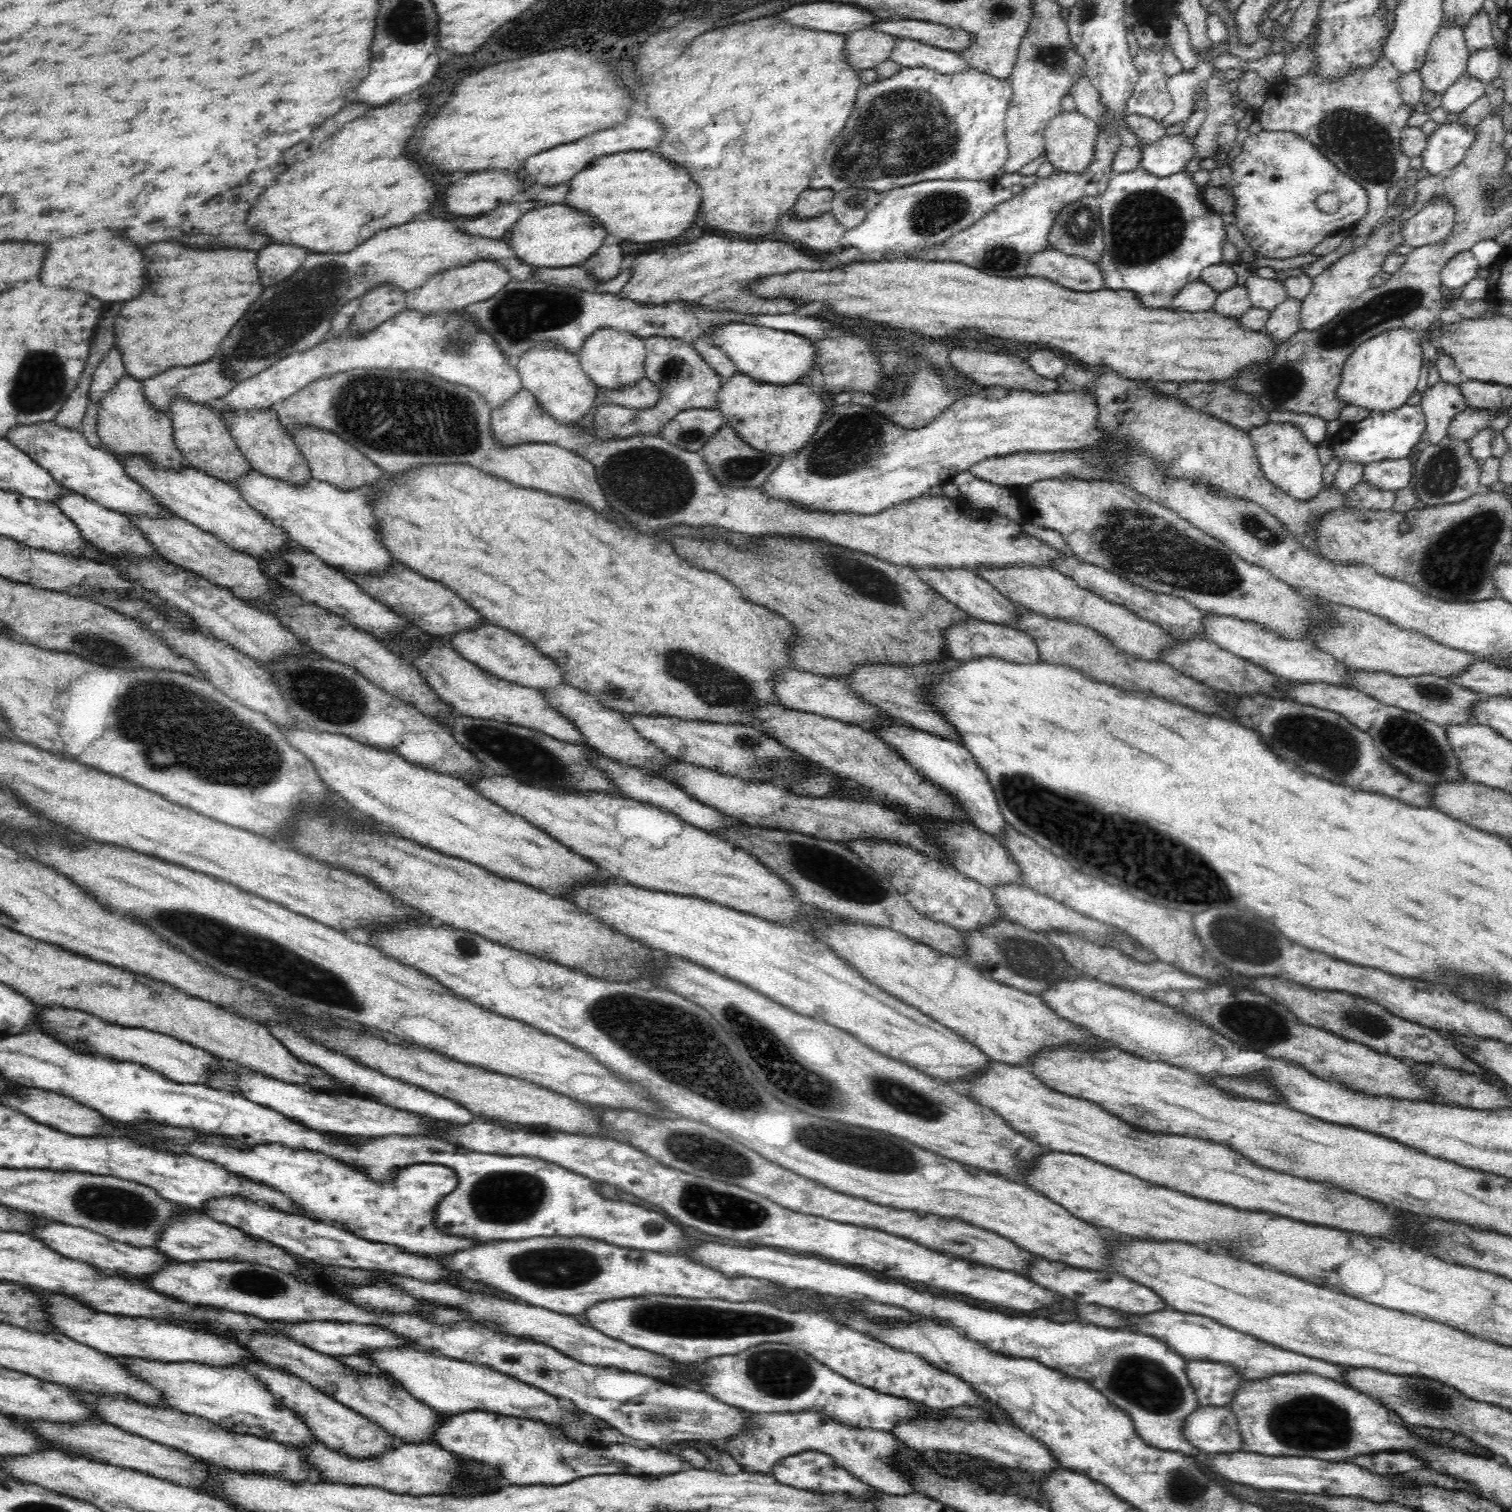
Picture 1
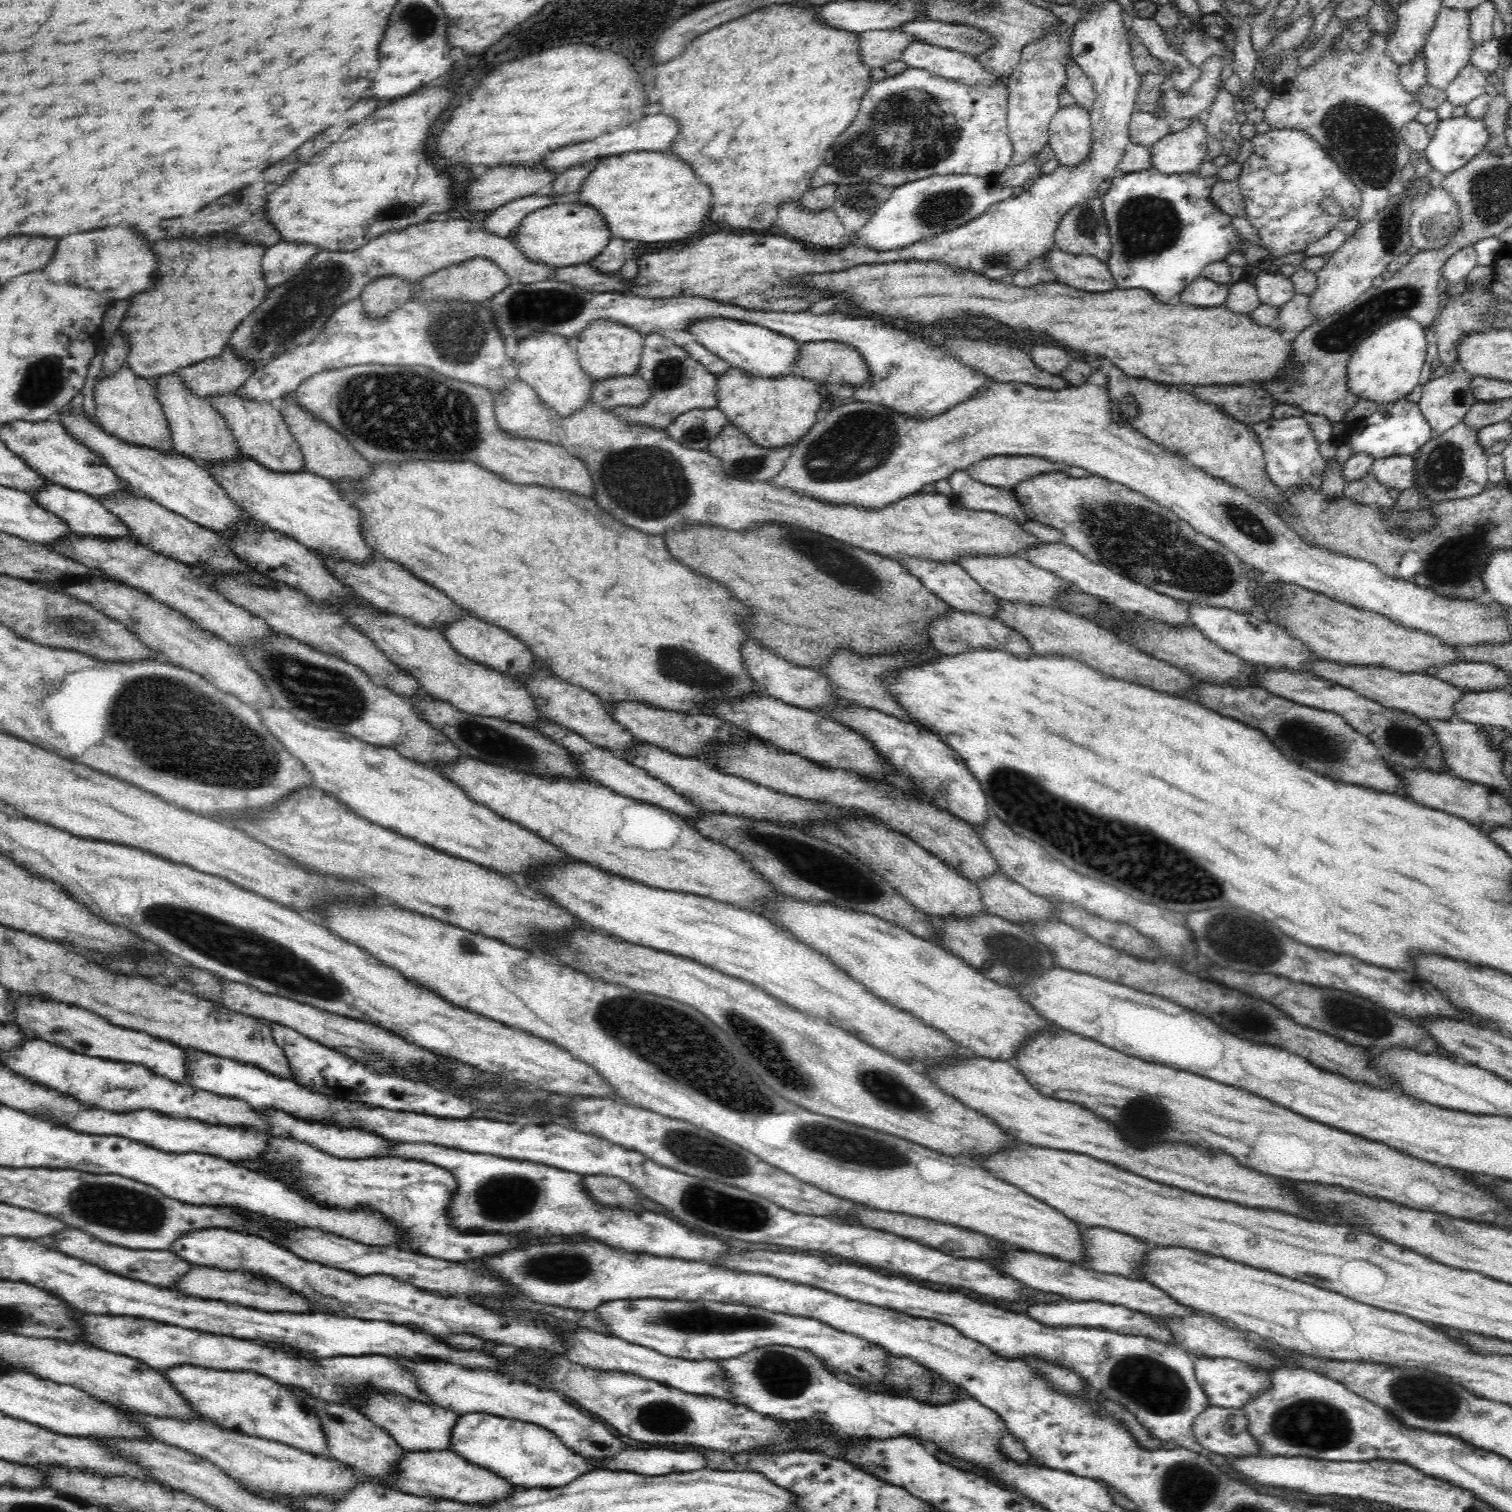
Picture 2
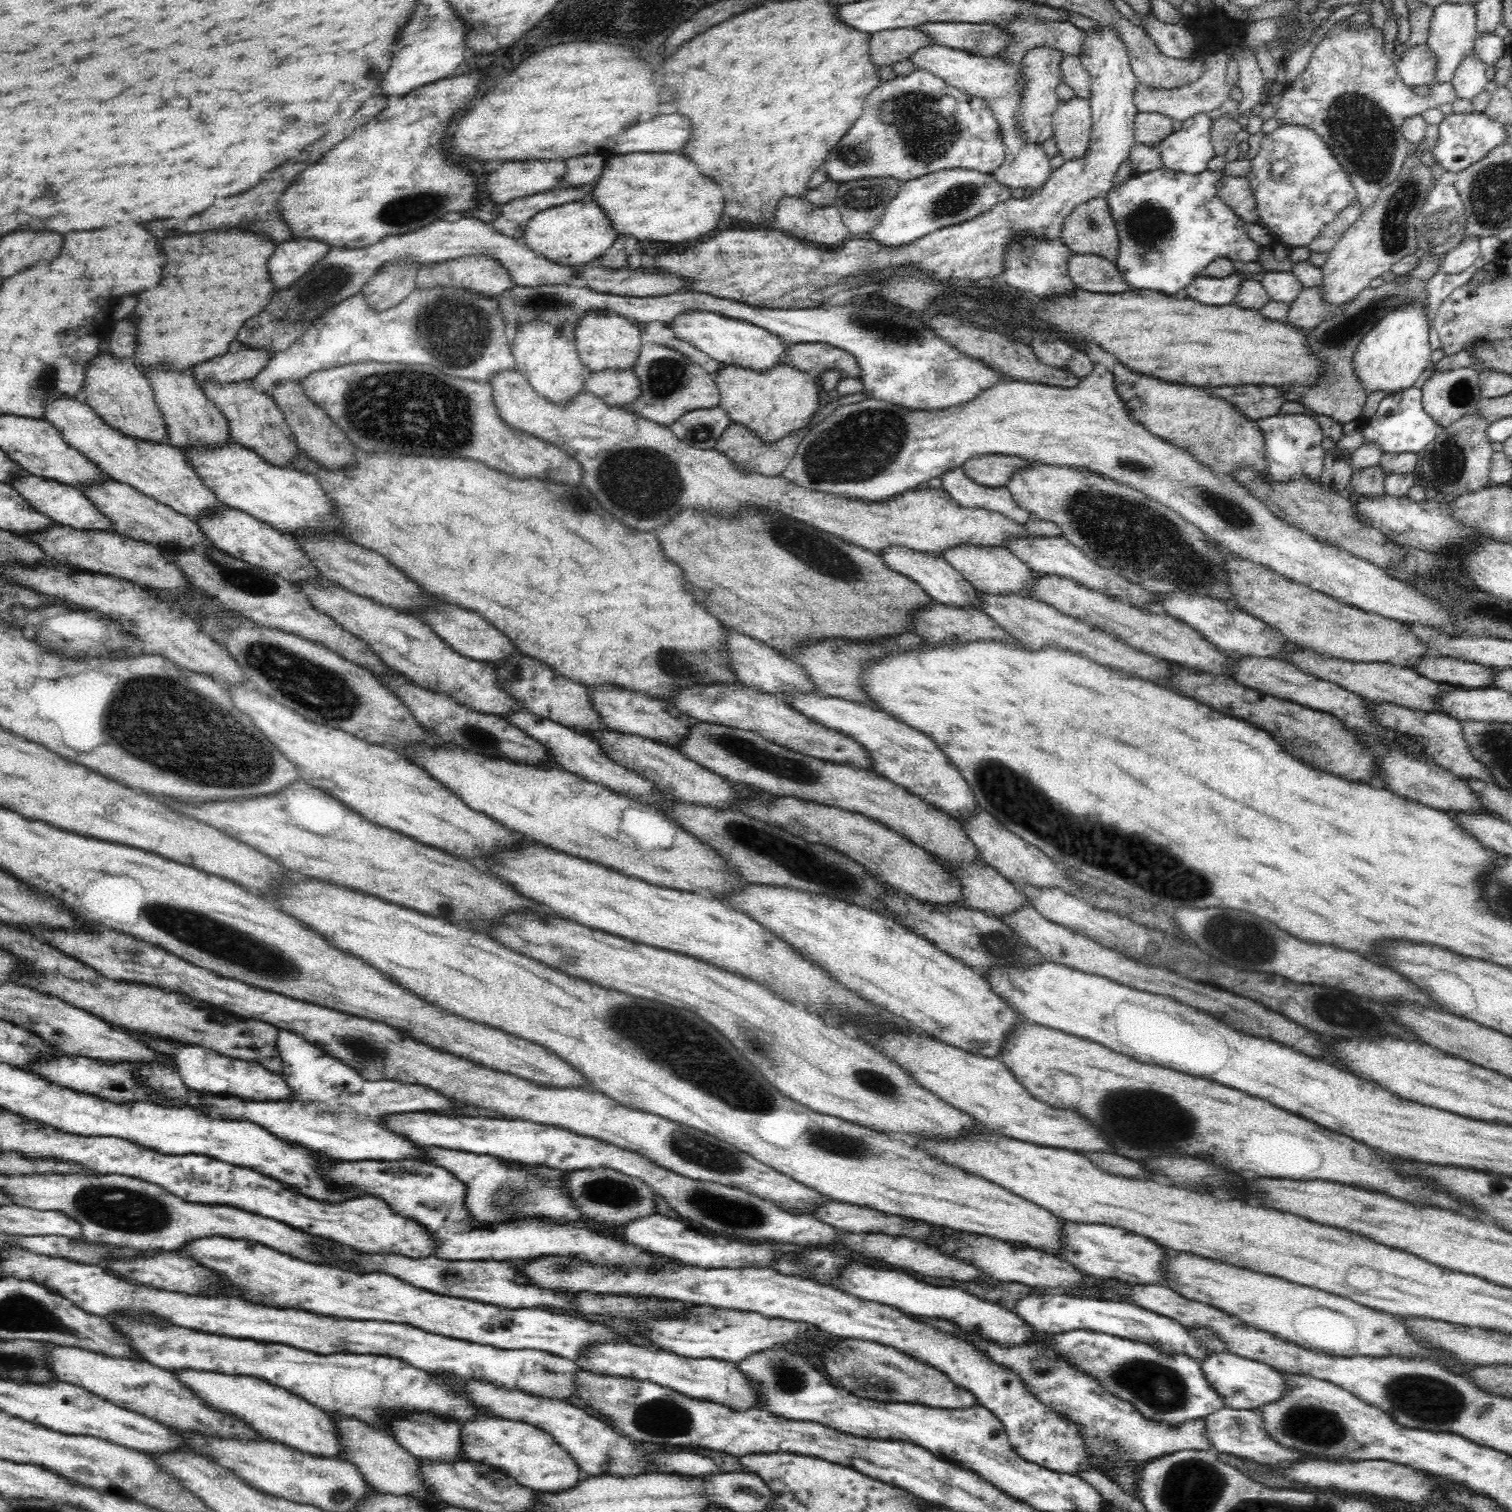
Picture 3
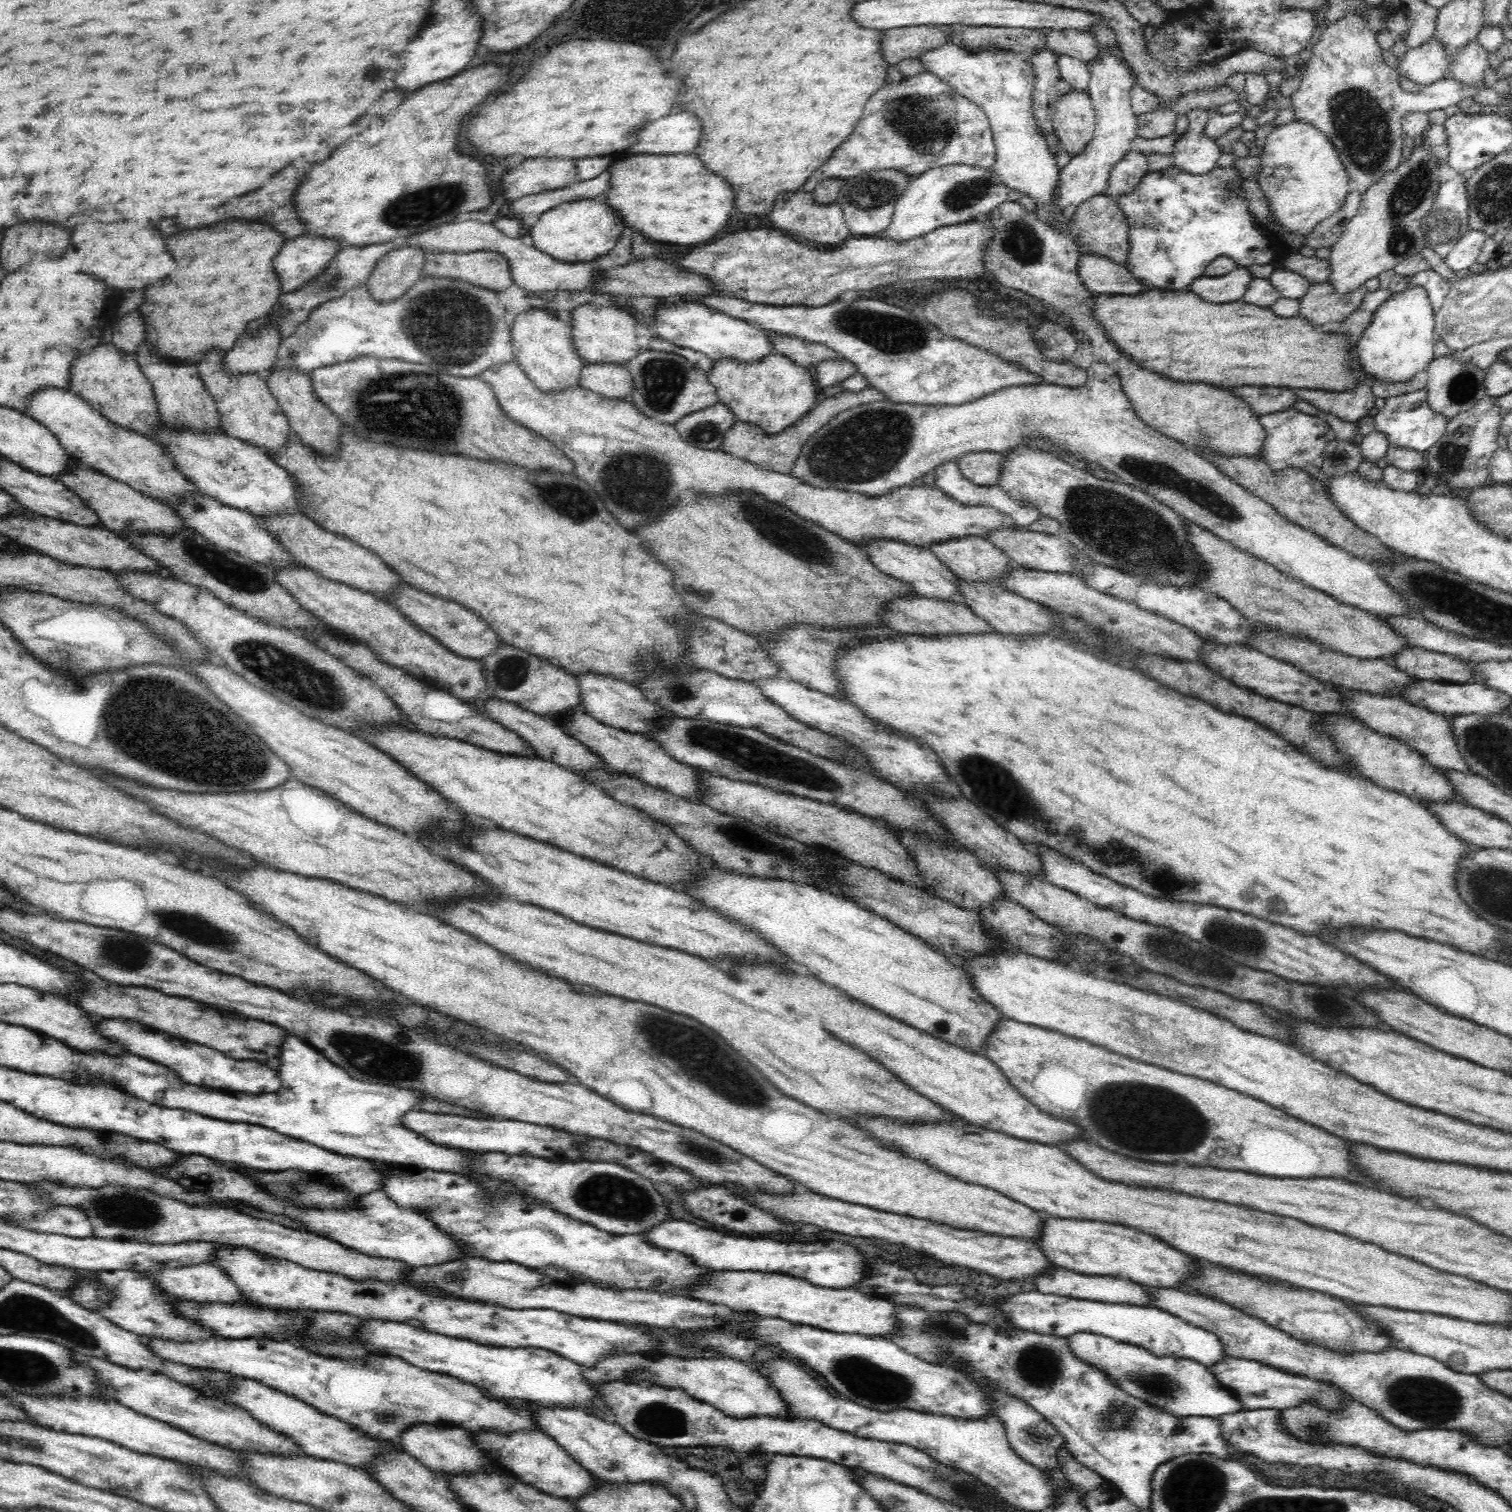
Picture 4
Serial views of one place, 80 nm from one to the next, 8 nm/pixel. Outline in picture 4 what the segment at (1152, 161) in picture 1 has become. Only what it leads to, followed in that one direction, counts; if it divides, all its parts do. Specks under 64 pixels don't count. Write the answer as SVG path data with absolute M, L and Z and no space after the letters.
M1204 107L1188 110L1184 114L1189 116L1190 126L1176 142L1171 154L1173 166L1194 175L1206 174L1218 166L1223 152L1215 140L1203 134L1208 121Z

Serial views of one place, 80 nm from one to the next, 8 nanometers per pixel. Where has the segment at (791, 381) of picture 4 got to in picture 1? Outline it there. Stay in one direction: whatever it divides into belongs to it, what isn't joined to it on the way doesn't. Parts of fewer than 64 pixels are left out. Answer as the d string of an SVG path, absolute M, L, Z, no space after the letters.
M734 371L722 382L717 396L718 409L726 424L756 450L778 456L796 454L806 440L810 440L825 414L825 404L820 393L815 393L801 382L770 384Z

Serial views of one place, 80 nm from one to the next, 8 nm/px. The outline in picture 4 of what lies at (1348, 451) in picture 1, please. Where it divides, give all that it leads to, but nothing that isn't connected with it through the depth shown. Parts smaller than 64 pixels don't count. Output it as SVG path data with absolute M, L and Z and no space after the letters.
M1426 389L1390 396L1385 400L1385 407L1374 416L1374 428L1388 437L1390 445L1405 446L1412 450L1424 452L1444 436L1450 418L1446 418L1431 409L1431 406L1427 403Z

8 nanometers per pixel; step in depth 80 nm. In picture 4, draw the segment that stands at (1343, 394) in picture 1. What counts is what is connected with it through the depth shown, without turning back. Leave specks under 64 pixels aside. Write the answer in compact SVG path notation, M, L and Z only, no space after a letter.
M1422 285L1408 286L1403 291L1394 292L1388 300L1378 306L1378 310L1372 314L1372 320L1368 322L1366 330L1362 332L1358 340L1358 356L1368 376L1375 378L1376 382L1406 382L1416 372L1425 370L1430 361L1435 358L1433 348L1435 346L1435 313L1430 303L1428 291Z

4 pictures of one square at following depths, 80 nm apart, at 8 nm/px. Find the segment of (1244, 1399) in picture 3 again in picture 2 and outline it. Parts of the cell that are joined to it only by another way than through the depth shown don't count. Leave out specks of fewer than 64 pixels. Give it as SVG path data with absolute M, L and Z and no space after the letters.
M1195 1357L1193 1363L1196 1378L1208 1396L1209 1404L1212 1407L1242 1409L1248 1401L1269 1391L1273 1381L1272 1371L1266 1372L1254 1368L1251 1364L1234 1358Z

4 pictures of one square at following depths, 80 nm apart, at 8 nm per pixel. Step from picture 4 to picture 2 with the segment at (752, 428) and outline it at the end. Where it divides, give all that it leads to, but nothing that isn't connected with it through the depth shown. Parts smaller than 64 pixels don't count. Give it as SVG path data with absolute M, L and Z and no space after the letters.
M726 425L720 434L708 445L707 451L722 461L726 474L738 480L772 480L791 457L795 444L784 444L780 448L764 448L752 442L737 426Z

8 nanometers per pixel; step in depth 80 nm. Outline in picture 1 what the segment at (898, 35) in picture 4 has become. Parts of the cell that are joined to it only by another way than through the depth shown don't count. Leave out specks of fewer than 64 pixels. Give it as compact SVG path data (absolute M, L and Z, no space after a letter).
M873 28L847 33L845 37L848 63L860 71L874 69L877 64L892 60L891 52L900 40Z

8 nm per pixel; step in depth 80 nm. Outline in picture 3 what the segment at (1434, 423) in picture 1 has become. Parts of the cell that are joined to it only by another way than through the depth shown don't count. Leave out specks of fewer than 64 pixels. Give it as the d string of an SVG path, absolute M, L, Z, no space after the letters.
M1471 367L1448 370L1432 370L1430 378L1422 386L1424 410L1442 427L1450 426L1468 412L1474 412L1480 402L1481 390L1479 373Z

